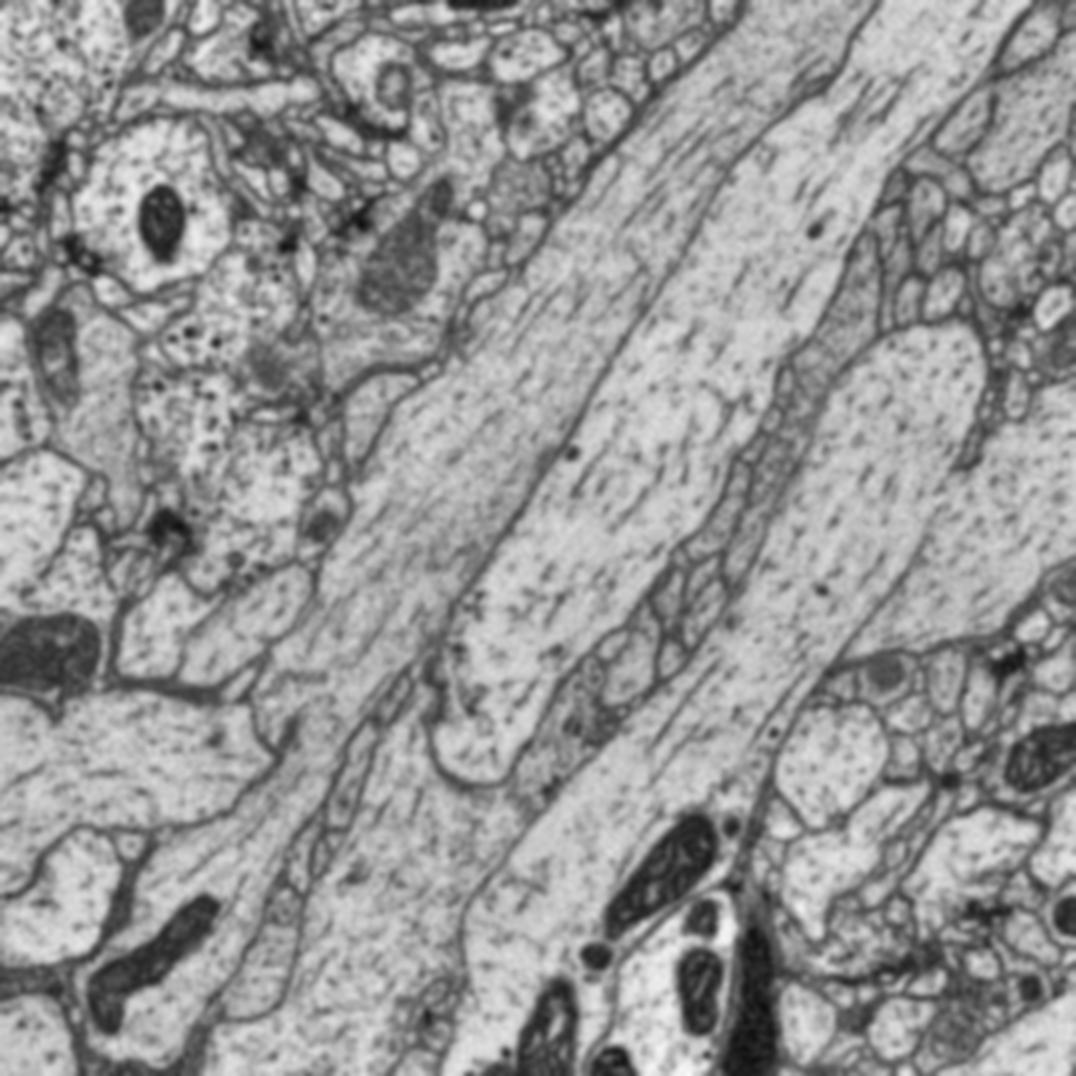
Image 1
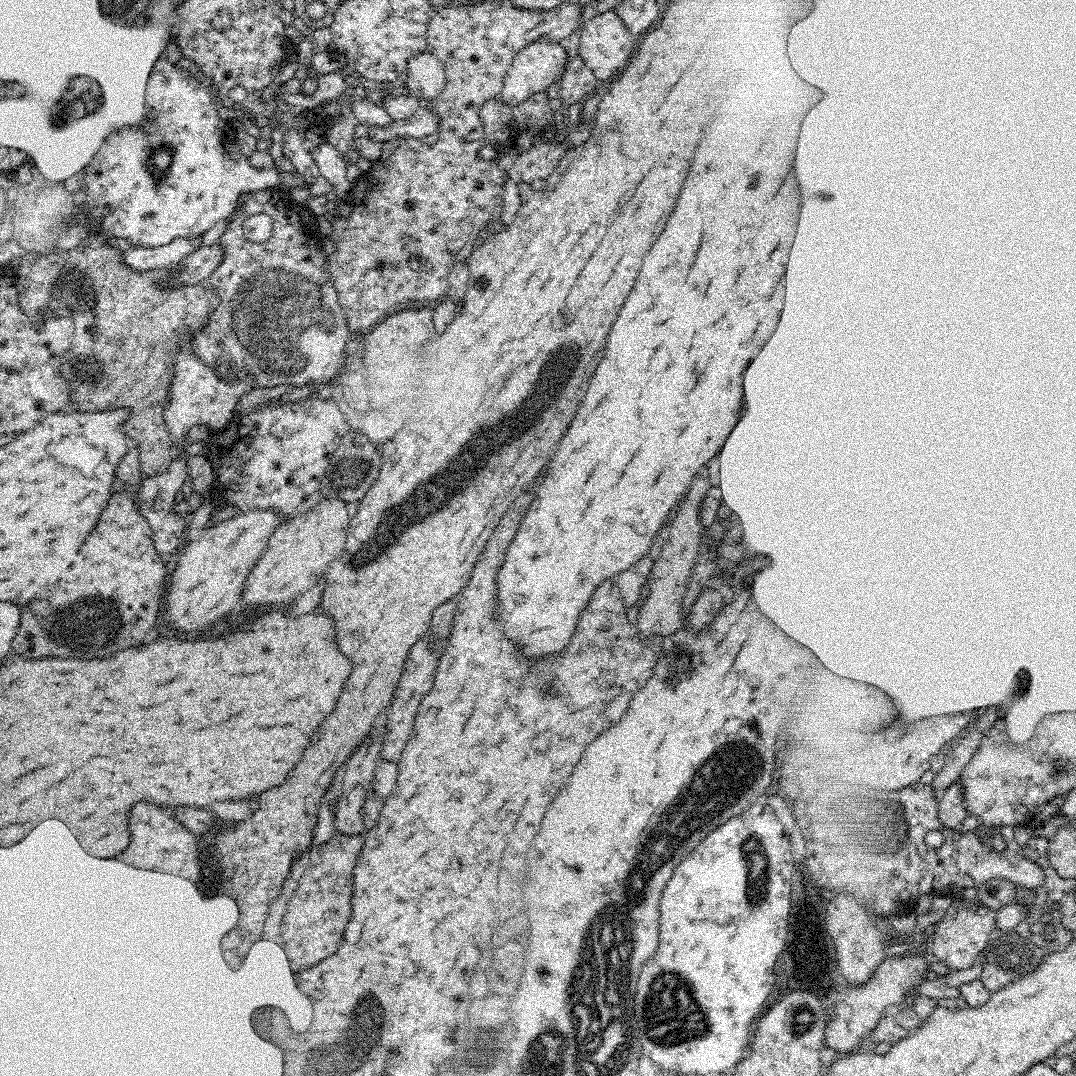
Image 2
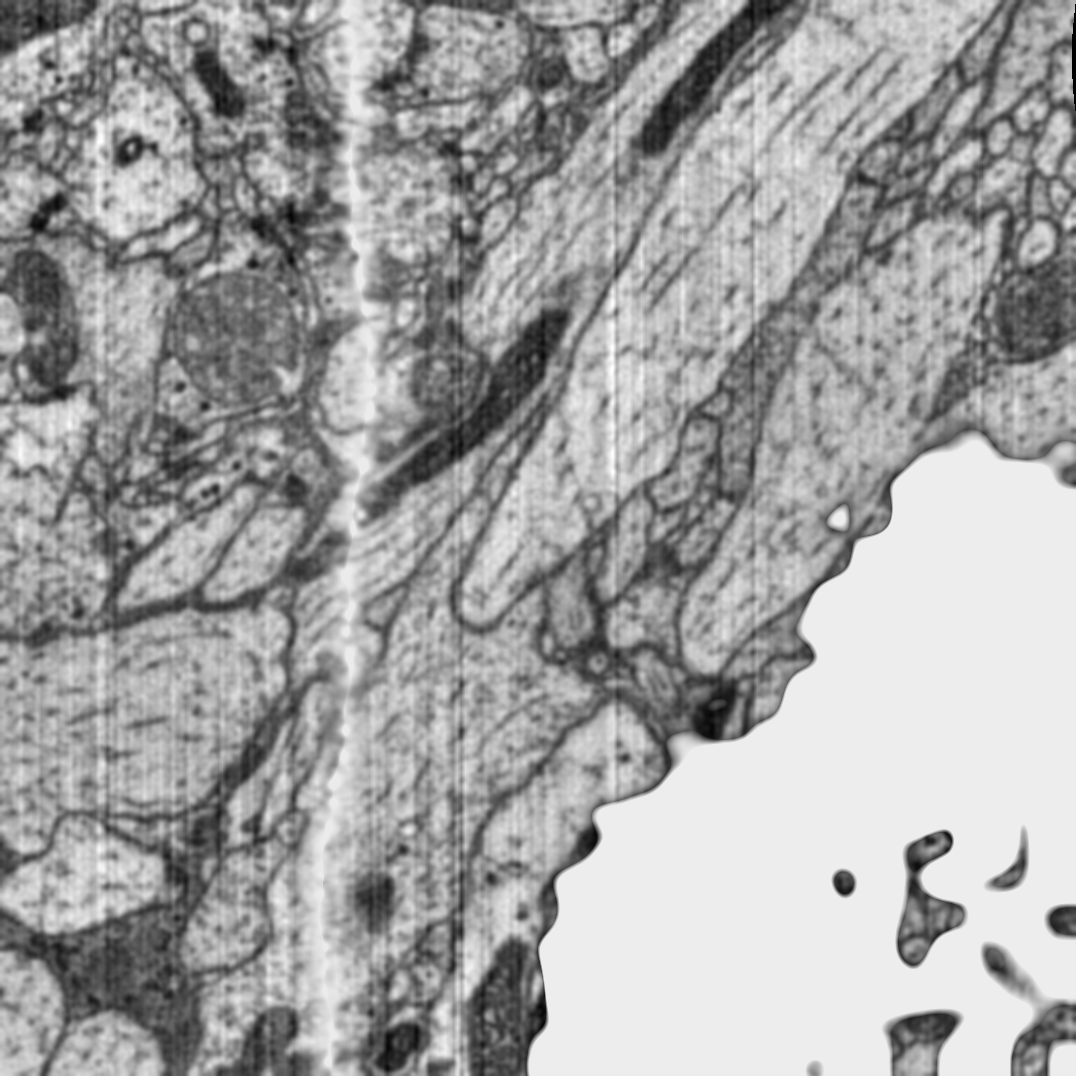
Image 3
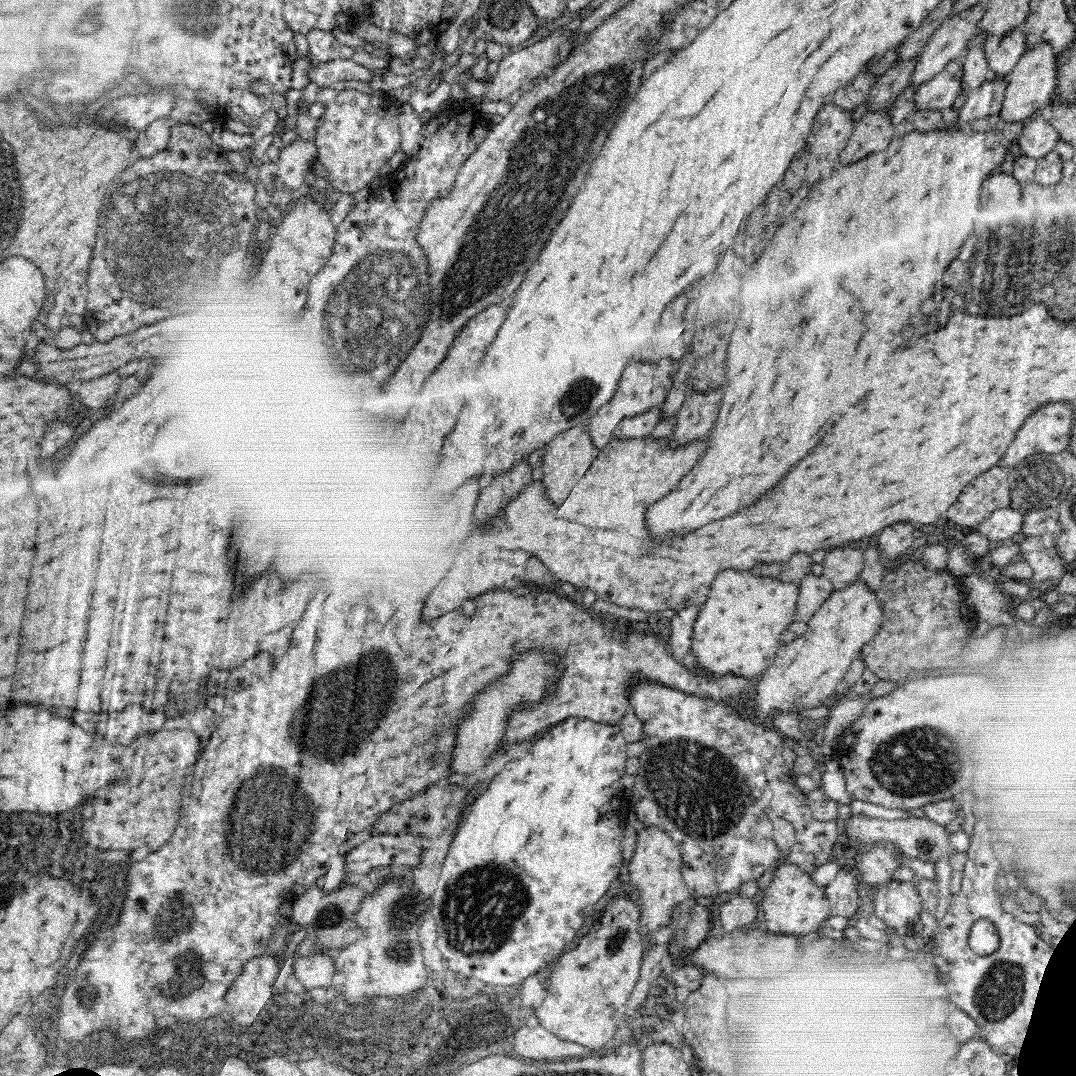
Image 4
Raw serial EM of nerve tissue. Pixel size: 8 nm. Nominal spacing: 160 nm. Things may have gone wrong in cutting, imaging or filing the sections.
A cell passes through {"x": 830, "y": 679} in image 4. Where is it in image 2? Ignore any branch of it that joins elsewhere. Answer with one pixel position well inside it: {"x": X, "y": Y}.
{"x": 897, "y": 758}

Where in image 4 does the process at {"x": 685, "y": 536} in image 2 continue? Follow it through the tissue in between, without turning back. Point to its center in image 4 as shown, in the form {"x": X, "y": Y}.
{"x": 568, "y": 462}

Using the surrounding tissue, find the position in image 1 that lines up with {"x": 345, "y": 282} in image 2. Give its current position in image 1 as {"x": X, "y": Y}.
{"x": 341, "y": 324}

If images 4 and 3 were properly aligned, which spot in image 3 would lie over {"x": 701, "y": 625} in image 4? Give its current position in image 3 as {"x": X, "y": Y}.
{"x": 767, "y": 698}

